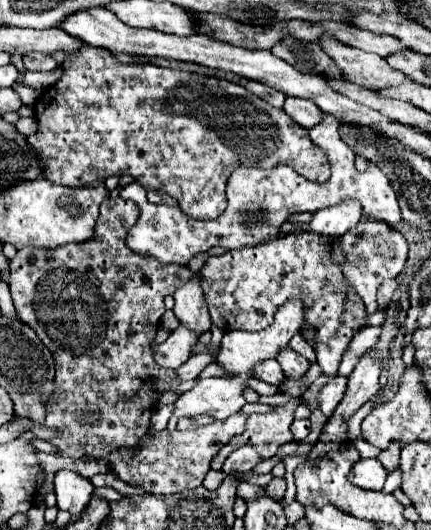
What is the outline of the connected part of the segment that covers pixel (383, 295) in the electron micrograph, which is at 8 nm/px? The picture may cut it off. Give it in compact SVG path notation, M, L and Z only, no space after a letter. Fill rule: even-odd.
M390 279L378 289L378 307L388 307L392 303L392 295L396 287L398 287L398 279Z

